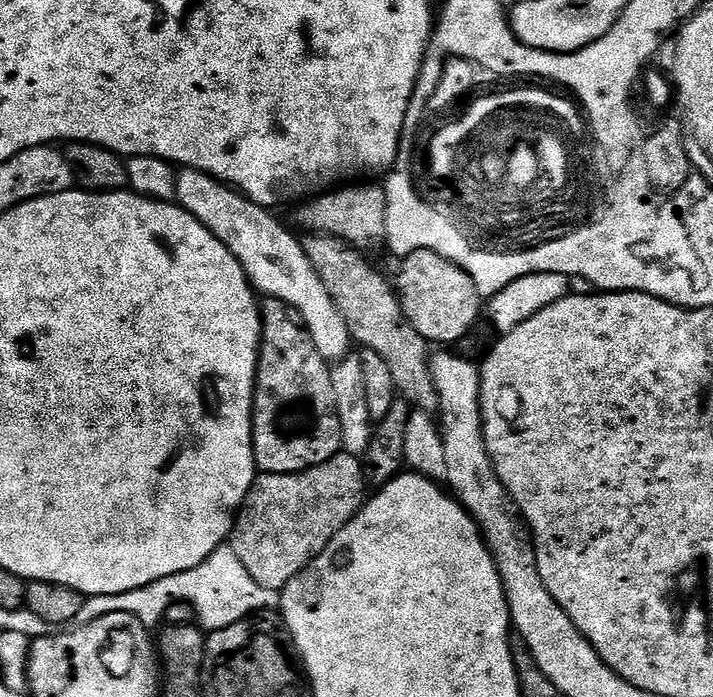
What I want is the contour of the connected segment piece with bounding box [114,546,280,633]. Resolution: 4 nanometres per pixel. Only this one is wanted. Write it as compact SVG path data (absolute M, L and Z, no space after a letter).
M221 546L206 558L206 562L198 562L190 570L182 570L178 574L170 574L170 578L158 578L158 582L150 582L150 586L142 586L138 590L130 590L126 594L115 597L114 608L118 612L129 612L145 626L159 625L165 619L167 610L178 603L189 604L195 612L195 619L205 633L217 632L226 626L234 626L234 622L247 620L263 608L280 607L280 592L266 590L250 578L246 566L242 566L238 554L230 546Z

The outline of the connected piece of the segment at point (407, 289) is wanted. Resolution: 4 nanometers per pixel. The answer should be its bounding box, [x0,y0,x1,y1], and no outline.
[394,250,482,346]

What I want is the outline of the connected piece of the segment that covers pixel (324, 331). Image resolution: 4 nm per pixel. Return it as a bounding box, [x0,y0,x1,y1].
[175,168,354,362]

